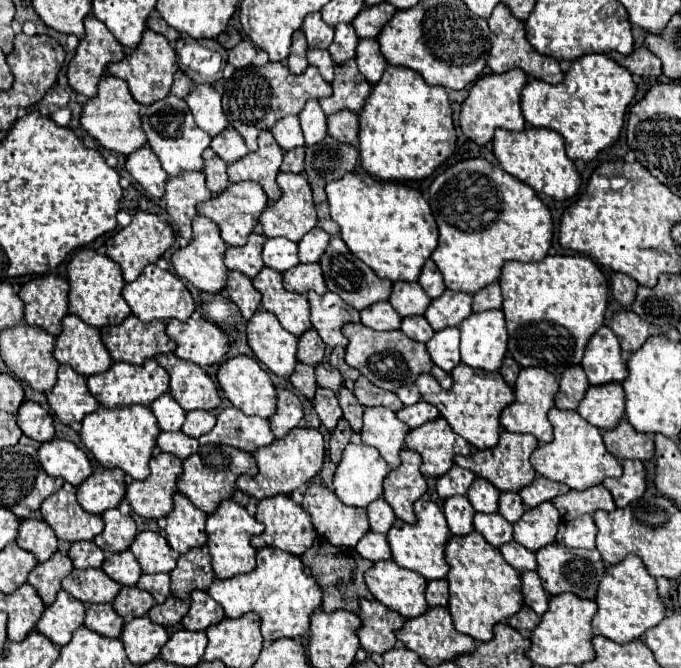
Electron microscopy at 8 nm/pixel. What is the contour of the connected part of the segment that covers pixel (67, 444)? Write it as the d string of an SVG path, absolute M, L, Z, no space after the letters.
M51 439L39 447L39 463L51 477L61 477L71 485L81 485L91 475L87 455L71 441Z

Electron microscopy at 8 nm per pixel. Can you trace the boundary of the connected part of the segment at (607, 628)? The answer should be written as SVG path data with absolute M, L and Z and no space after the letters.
M629 553L617 565L607 565L605 575L597 587L595 595L597 613L593 617L593 633L603 635L615 643L627 643L639 639L649 627L657 625L665 617L665 607L659 601L655 577L651 577L643 565L643 561Z

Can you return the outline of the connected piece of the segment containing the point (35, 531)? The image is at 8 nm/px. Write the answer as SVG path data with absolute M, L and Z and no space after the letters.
M25 519L19 523L19 533L15 543L21 549L27 549L29 553L35 555L39 563L47 561L53 551L57 551L57 537L45 521L39 519Z

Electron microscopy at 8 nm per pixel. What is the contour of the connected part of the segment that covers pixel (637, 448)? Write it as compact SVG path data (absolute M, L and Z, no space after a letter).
M625 417L619 421L617 429L613 427L609 431L603 431L603 441L607 445L607 451L617 459L647 461L653 457L653 435L635 431Z

